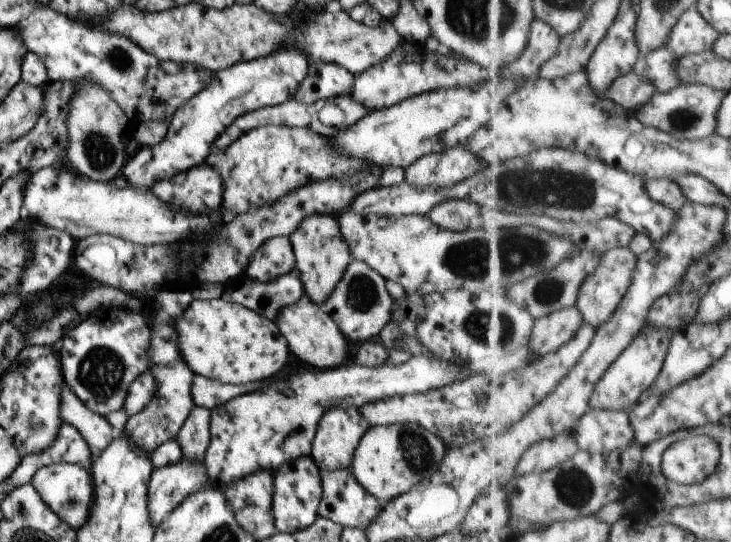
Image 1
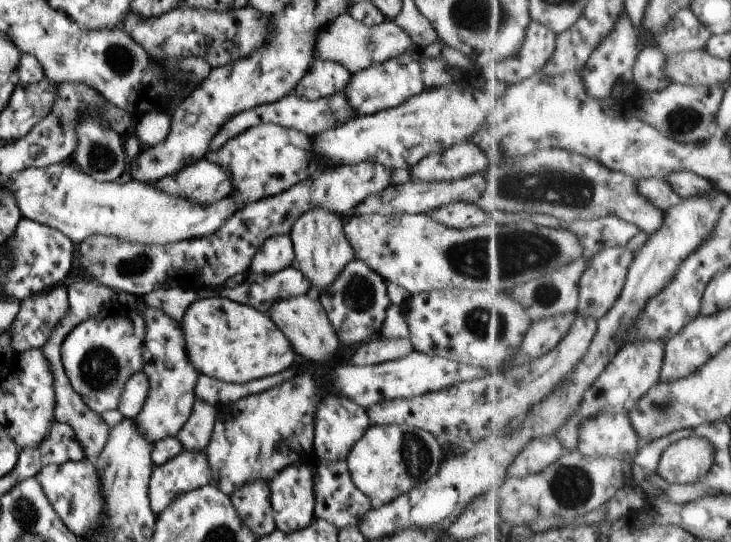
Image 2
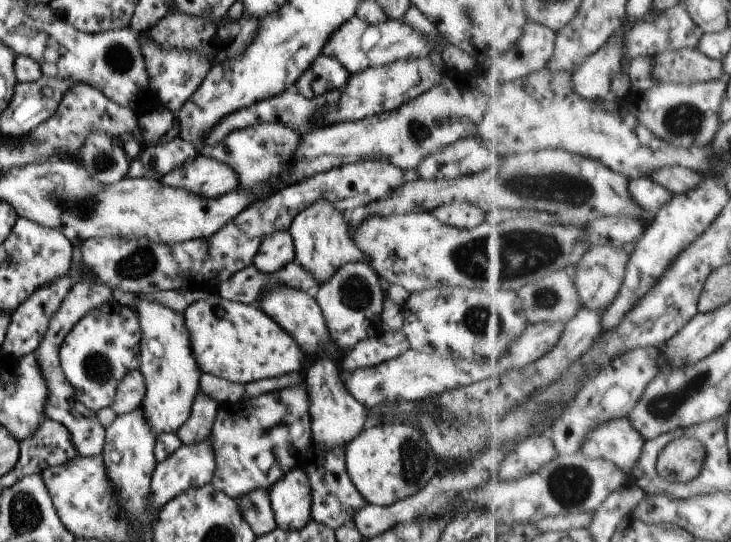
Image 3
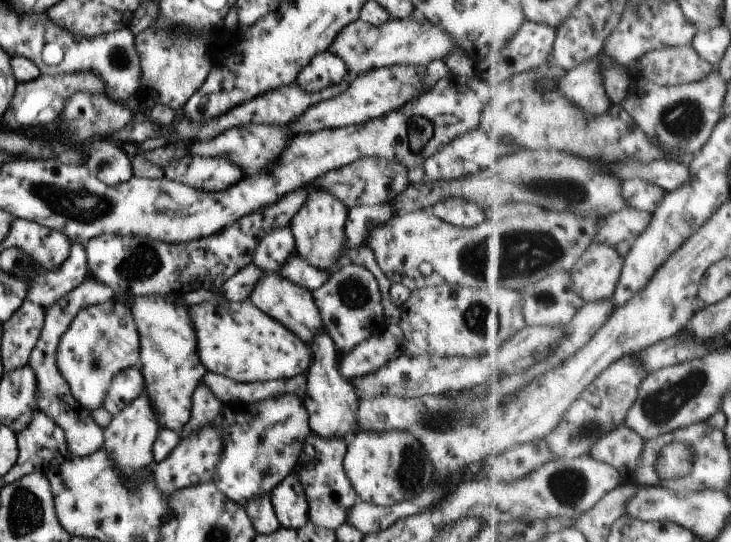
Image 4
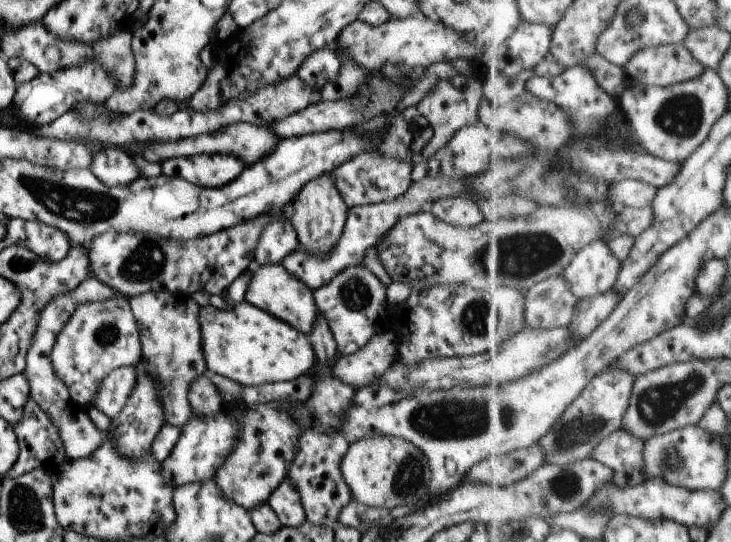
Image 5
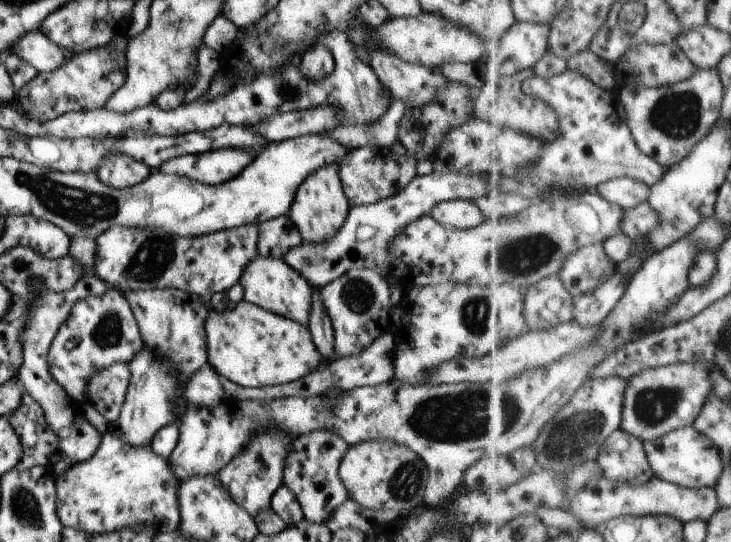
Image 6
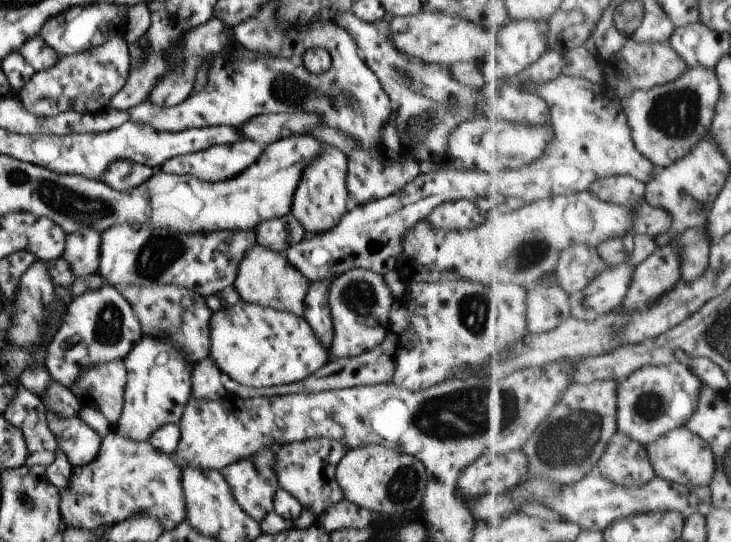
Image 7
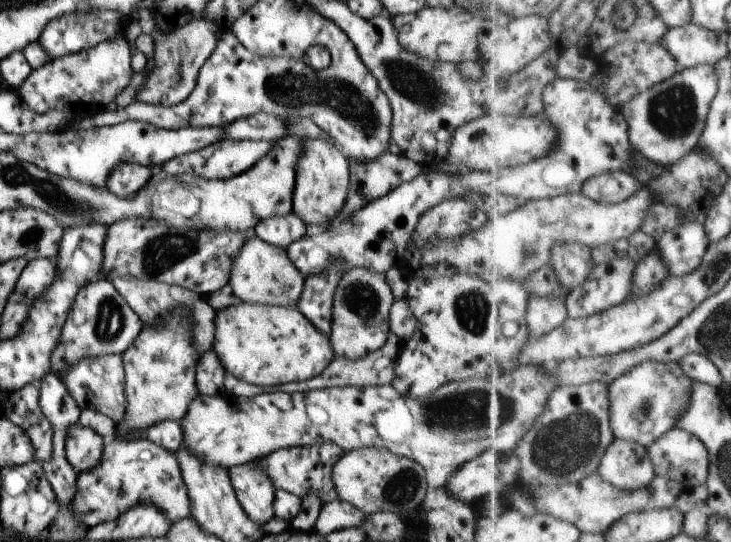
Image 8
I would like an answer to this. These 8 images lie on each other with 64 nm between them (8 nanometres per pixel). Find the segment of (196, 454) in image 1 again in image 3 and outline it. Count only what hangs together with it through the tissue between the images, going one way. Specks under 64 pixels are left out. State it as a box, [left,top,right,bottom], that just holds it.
[176,392,218,445]

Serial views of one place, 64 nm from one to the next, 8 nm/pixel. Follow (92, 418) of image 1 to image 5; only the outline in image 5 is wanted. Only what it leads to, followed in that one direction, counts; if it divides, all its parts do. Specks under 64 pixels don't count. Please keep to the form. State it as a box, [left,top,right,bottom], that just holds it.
[22,273,116,460]

